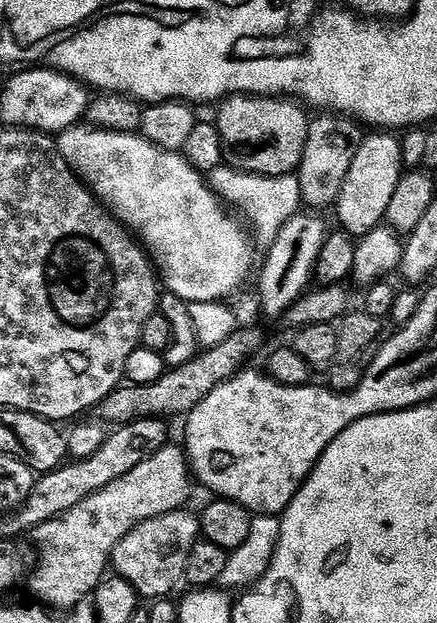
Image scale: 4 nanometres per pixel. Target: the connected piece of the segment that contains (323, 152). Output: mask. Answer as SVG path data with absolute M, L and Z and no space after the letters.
M317 115L309 122L307 147L303 147L303 159L295 170L301 188L301 200L310 210L325 211L337 200L343 187L343 179L347 179L347 171L351 171L351 163L355 155L359 155L361 142L367 133L352 116L349 115Z

